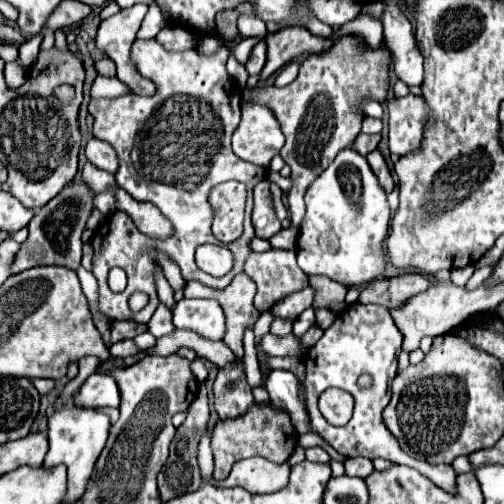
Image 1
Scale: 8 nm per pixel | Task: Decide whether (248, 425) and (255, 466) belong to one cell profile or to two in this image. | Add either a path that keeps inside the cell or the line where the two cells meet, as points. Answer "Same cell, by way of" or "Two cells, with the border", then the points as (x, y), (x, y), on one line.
Two cells, with the border (213, 480), (226, 480), (236, 461), (249, 459), (250, 457), (260, 456), (274, 463), (288, 462)

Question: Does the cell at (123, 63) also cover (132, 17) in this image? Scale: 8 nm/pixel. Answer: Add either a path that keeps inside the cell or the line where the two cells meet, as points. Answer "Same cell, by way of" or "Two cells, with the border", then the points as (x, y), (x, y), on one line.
Same cell, by way of (121, 48)

